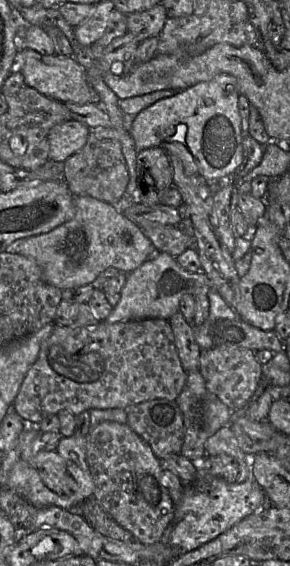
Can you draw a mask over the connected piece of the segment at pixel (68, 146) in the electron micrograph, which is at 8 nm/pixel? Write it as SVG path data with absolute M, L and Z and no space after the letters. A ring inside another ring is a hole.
M73 119L53 126L48 133L49 159L64 162L84 147L89 133L84 123Z

